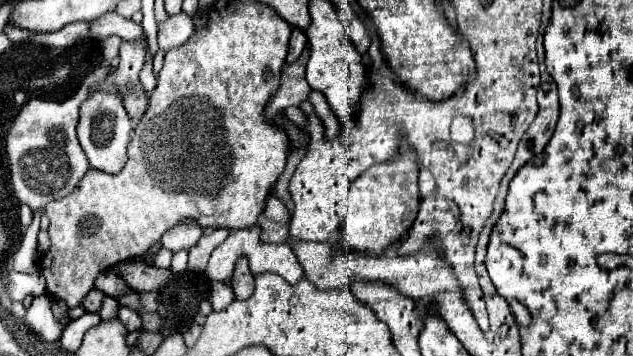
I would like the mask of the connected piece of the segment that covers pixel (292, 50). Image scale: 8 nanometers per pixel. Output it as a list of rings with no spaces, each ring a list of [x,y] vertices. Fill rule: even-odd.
[[[292,26],[292,36],[290,36],[290,46],[288,46],[288,58],[290,58],[290,62],[288,64],[292,64],[300,54],[302,54],[302,50],[304,50],[304,46],[306,46],[306,42],[308,42],[308,38],[304,36],[304,32],[300,30],[300,28],[296,28],[296,26]]]

